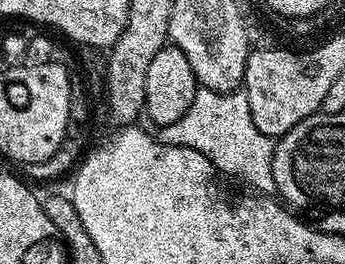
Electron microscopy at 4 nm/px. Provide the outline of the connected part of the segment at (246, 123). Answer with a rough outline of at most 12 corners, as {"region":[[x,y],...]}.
{"region":[[200,87],[159,128],[162,144],[205,154],[216,173],[275,192],[275,140],[246,92]]}

